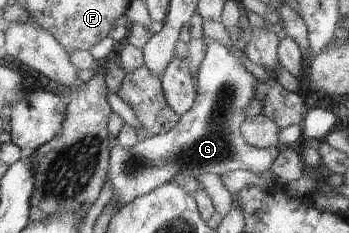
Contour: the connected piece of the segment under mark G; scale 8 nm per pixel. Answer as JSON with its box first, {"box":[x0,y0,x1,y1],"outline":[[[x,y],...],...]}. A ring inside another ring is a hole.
{"box":[107,38,279,208],"outline":[[[205,38],[207,52],[195,75],[197,95],[192,108],[180,115],[176,126],[163,135],[142,138],[134,146],[123,147],[114,145],[109,150],[109,171],[107,178],[112,182],[113,198],[117,199],[118,208],[130,204],[135,198],[147,195],[164,183],[172,182],[175,175],[182,173],[195,179],[202,174],[223,174],[245,170],[263,173],[270,170],[274,160],[279,155],[276,148],[258,148],[249,145],[242,136],[240,125],[247,117],[244,108],[255,98],[256,77],[245,67],[244,63],[227,46],[214,39]]]}

